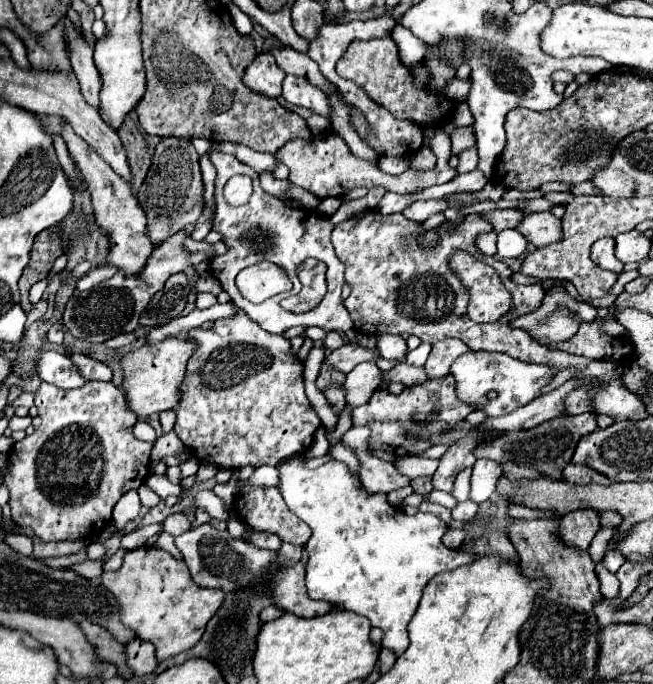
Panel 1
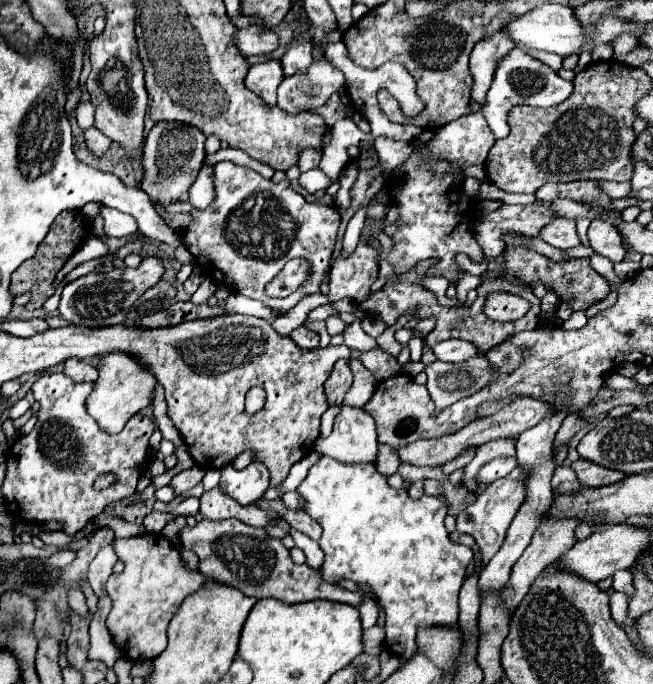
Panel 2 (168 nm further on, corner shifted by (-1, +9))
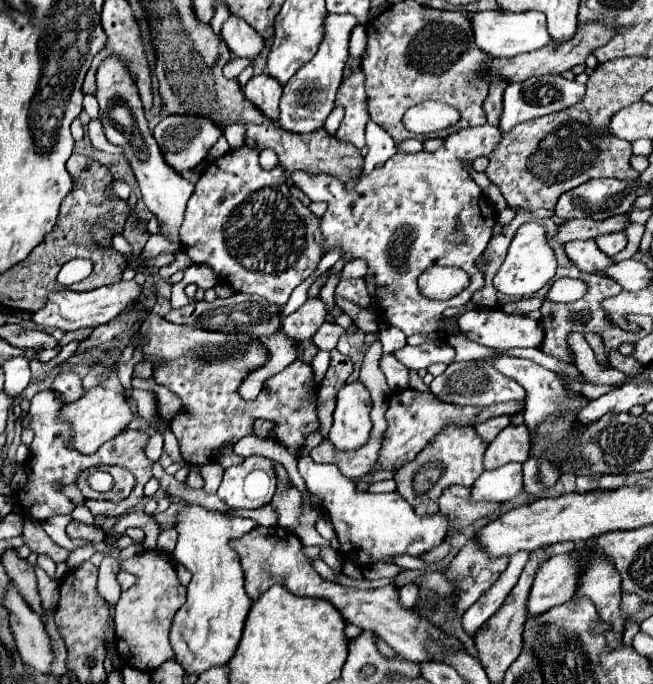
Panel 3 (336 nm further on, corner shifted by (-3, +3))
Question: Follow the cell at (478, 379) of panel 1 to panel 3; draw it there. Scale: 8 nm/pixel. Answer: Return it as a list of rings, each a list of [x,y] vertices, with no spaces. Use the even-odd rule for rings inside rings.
[[[424,343],[424,345],[418,345],[418,347],[406,345],[402,349],[396,349],[392,355],[404,367],[420,371],[420,369],[428,369],[434,363],[446,363],[448,365],[454,359],[454,347],[448,345],[448,343],[442,343],[442,345]]]

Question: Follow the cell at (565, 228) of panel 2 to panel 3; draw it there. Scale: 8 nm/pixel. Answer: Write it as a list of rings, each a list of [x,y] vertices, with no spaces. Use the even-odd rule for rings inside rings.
[[[594,241],[588,243],[566,243],[566,253],[570,261],[584,273],[602,273],[606,267],[612,267],[614,261],[604,255]]]

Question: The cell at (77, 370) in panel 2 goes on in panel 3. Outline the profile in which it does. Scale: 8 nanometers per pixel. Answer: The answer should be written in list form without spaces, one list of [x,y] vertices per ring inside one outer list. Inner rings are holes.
[[[60,373],[60,375],[52,381],[50,389],[60,395],[62,403],[70,403],[70,401],[74,401],[74,399],[80,399],[80,395],[82,395],[82,391],[84,391],[84,389],[82,389],[82,379],[80,379],[78,375],[74,375],[74,373]]]

